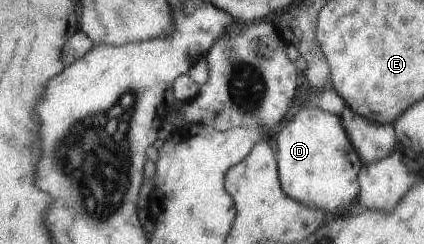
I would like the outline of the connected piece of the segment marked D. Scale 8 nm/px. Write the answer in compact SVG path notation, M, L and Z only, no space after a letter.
M302 106L292 121L282 124L276 137L279 177L291 199L322 208L328 216L338 216L354 204L363 163L344 132L341 117L318 107Z

